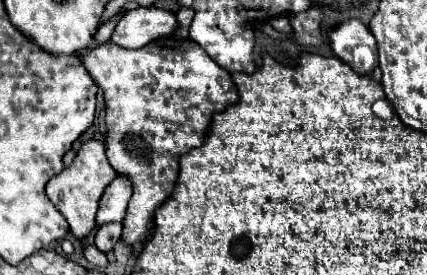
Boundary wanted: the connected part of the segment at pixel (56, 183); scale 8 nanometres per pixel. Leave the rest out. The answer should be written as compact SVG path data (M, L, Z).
M89 140L77 152L73 164L47 182L49 200L65 216L69 230L77 240L85 240L87 234L95 228L95 214L97 214L99 198L105 192L105 188L111 184L111 180L115 180L115 176L117 176L117 172L115 172L115 168L111 168L111 164L107 160L105 146L99 144L97 140Z

